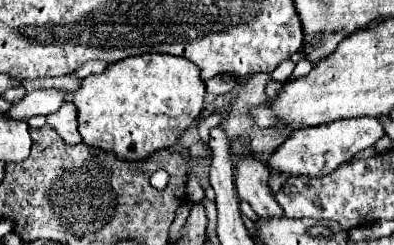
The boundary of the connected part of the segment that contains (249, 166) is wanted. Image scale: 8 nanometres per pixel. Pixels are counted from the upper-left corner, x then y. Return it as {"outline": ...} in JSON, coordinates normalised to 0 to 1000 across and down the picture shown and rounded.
{"outline":[[[642,633],[602,657],[596,763],[607,804],[627,820],[662,894],[693,894],[693,886],[713,894],[723,886],[723,869],[708,845],[708,829],[693,812],[693,788],[678,763],[678,739],[683,739],[683,714],[678,698],[668,698],[668,657],[657,657]]]}

